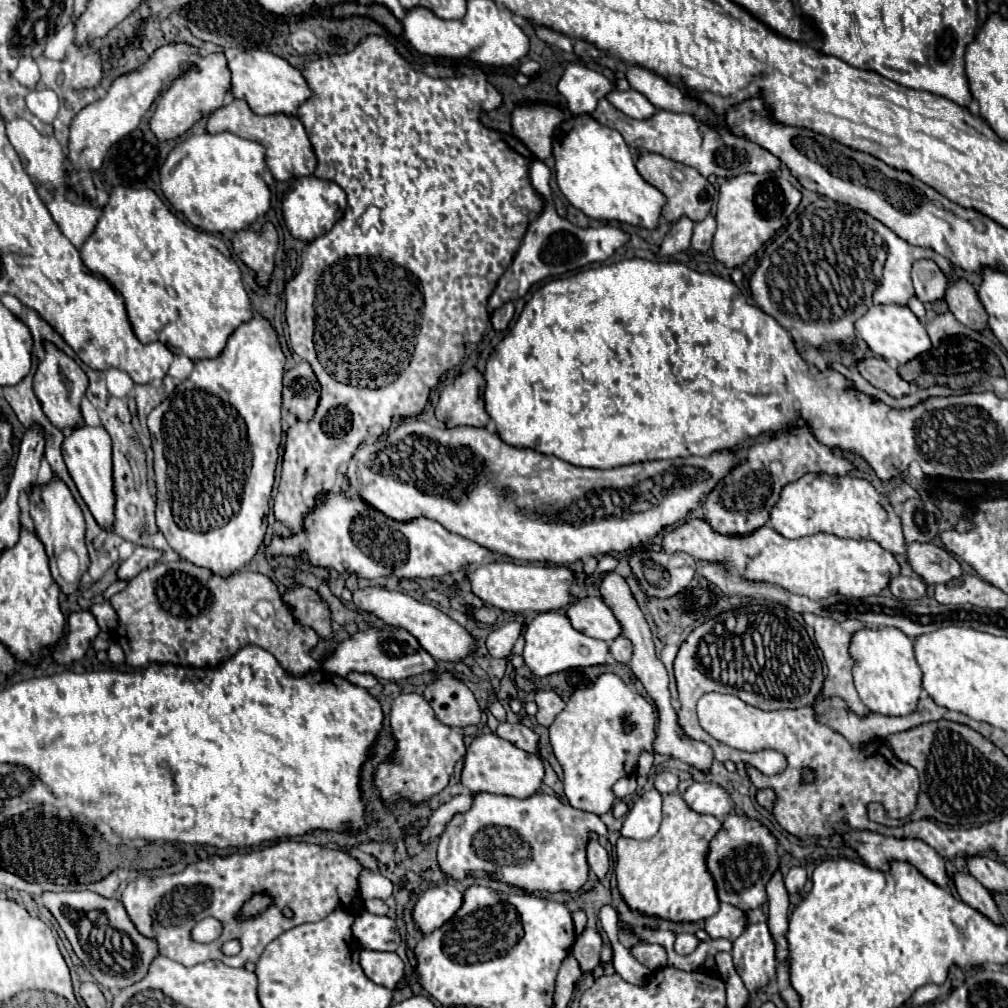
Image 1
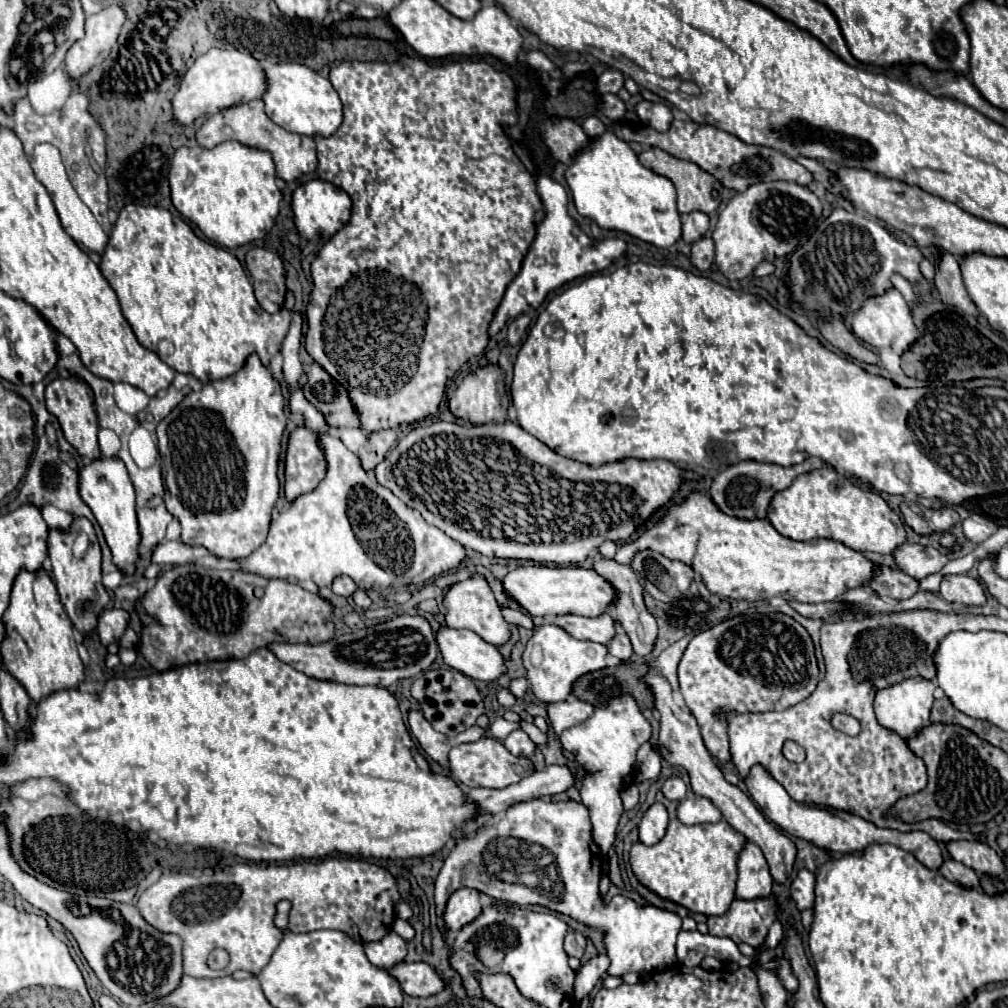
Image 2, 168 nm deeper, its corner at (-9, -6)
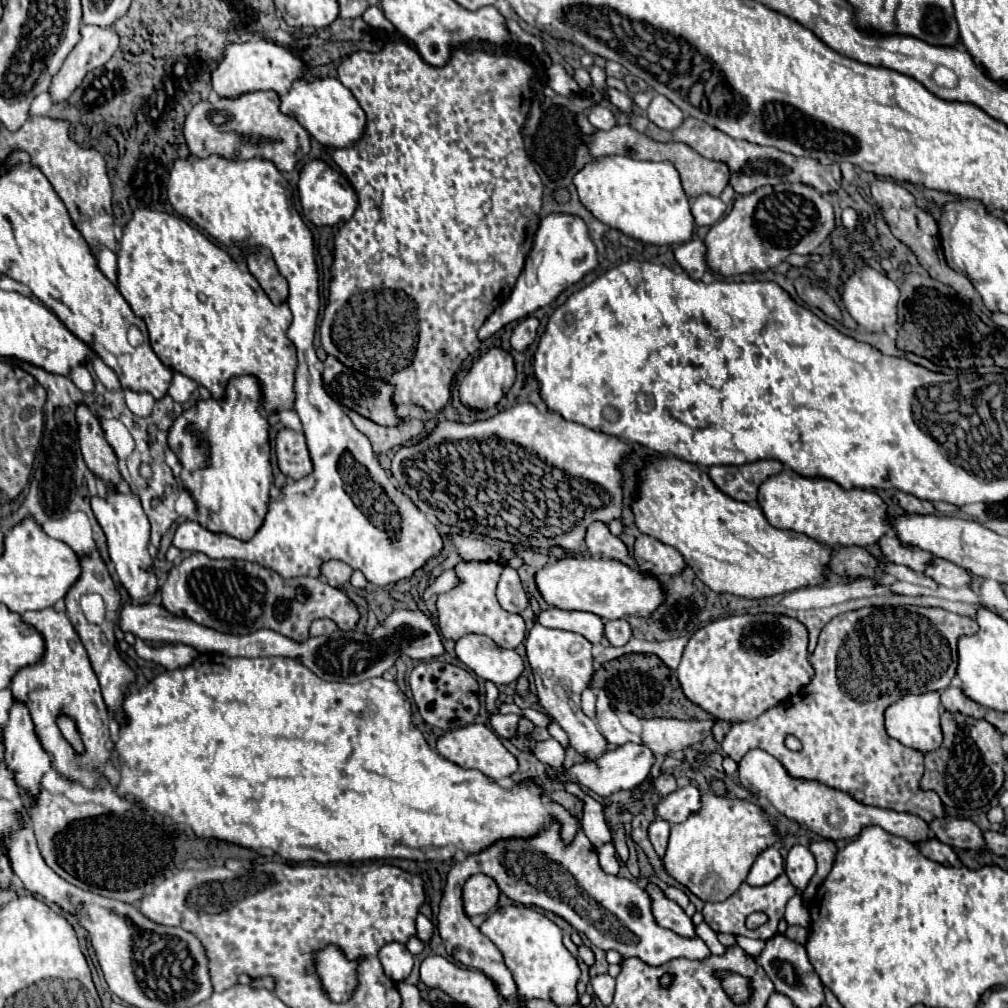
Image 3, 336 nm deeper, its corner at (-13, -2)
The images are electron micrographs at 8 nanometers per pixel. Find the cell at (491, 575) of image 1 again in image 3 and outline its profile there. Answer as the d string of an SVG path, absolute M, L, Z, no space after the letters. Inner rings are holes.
M565 557L561 561L549 563L543 569L537 571L535 575L537 587L543 595L543 599L549 605L555 605L559 609L569 609L569 611L589 611L599 615L601 619L621 619L625 615L635 615L635 617L647 617L651 615L663 601L665 601L665 587L663 583L653 577L651 573L641 573L621 561L613 561L607 557Z

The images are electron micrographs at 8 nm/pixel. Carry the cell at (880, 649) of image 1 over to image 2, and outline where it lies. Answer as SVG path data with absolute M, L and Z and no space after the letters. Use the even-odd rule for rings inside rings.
M909 677L897 685L885 687L885 689L877 689L875 693L875 715L877 721L895 731L897 735L901 735L903 739L915 735L921 727L929 725L929 711L933 705L933 691L935 691L935 683L933 681L925 681L923 677Z

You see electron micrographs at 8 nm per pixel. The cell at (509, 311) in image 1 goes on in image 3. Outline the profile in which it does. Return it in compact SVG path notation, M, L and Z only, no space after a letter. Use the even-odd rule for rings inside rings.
M525 317L517 323L517 327L513 329L513 335L511 335L511 347L515 351L525 351L537 337L537 327L539 327L539 321L537 317Z

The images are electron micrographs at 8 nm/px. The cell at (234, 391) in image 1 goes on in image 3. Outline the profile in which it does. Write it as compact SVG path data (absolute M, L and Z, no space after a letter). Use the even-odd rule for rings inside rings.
M235 377L227 385L225 399L197 401L191 409L183 411L179 419L175 419L169 431L169 447L177 453L183 465L181 487L191 491L197 503L197 521L215 533L227 533L243 541L251 539L255 531L261 527L261 521L267 513L269 487L273 485L271 463L269 463L269 455L271 455L269 423L261 417L259 407L261 407L261 389L257 379Z

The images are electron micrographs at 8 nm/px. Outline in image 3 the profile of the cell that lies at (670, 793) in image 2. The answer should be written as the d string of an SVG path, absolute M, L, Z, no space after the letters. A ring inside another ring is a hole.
M661 773L655 781L653 781L653 787L655 791L659 791L661 795L669 795L677 789L677 783L675 783L675 777L673 775L667 775L667 773Z

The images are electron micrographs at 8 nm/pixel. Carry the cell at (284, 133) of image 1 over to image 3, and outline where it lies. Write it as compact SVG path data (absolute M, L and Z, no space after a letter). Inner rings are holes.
M273 91L221 97L215 103L199 101L185 119L183 135L191 155L199 159L209 155L219 155L233 161L261 157L271 161L279 171L293 171L311 149L309 133L293 117L279 111L279 95Z

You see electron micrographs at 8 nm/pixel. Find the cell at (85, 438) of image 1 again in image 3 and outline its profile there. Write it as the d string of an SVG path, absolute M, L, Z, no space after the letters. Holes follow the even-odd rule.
M107 487L109 501L101 497L93 497L93 513L107 537L107 547L111 561L115 565L121 587L129 593L133 601L151 601L157 593L157 575L153 567L153 559L149 555L149 521L141 509L139 497L135 493L121 493L113 487Z

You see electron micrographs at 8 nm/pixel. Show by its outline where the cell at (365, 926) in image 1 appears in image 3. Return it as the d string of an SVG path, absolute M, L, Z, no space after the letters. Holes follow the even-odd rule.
M387 943L379 951L379 959L385 969L385 975L391 977L395 983L407 979L413 969L413 955L401 943Z

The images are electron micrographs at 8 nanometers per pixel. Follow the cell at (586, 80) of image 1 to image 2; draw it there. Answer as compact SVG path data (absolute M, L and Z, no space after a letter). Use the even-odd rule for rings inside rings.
M607 69L597 81L597 89L599 89L601 95L605 95L605 93L615 93L617 95L621 87L623 87L623 75L615 69Z

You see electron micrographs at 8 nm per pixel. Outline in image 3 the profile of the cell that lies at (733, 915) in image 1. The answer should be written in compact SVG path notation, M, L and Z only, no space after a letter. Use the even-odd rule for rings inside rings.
M779 875L775 881L771 881L769 885L761 885L761 887L751 887L747 883L741 883L739 889L727 897L725 901L719 901L719 903L705 903L703 907L703 917L705 921L709 923L709 927L717 933L731 933L731 935L745 935L745 937L751 937L751 939L771 939L775 933L777 933L777 923L779 919L783 917L785 913L785 905L787 901L797 893L797 889L791 885L791 881L787 879L787 875ZM755 911L763 911L769 921L757 929L747 929L745 927L745 919L749 913L755 913Z

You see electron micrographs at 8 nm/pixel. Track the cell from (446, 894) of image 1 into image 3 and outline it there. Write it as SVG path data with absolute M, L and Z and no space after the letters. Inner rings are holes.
M473 875L465 887L463 887L463 903L465 903L465 913L469 917L473 915L485 915L489 909L493 909L499 901L499 887L489 875Z

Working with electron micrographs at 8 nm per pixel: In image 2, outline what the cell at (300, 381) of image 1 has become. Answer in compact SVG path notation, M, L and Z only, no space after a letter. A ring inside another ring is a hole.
M313 363L307 373L303 395L313 407L317 407L323 413L329 427L359 425L359 417L349 403L347 391L337 381L333 381L317 363Z

